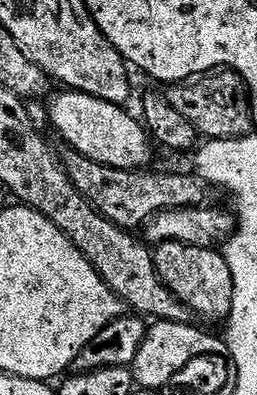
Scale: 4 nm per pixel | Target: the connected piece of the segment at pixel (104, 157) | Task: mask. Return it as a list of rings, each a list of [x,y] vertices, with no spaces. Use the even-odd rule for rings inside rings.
[[[64,89],[61,92],[61,95],[53,97],[48,107],[48,119],[75,154],[113,169],[140,169],[136,167],[147,165],[152,155],[152,147],[148,144],[149,132],[139,122],[136,124],[130,116],[124,115],[124,107],[116,107],[81,91]]]

